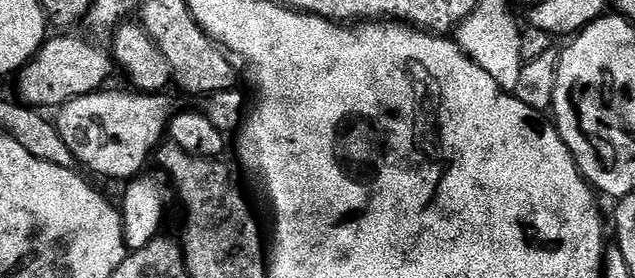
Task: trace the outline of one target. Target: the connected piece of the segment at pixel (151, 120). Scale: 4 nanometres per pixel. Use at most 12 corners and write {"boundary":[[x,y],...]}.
{"boundary":[[103,90],[56,112],[75,161],[129,182],[167,135],[170,94]]}

